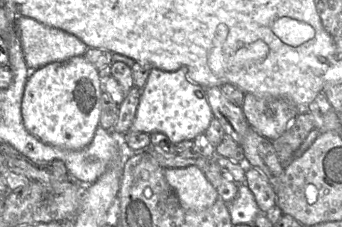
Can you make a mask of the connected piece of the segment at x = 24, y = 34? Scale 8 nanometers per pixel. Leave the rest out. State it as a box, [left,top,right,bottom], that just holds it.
[16,16,88,70]

